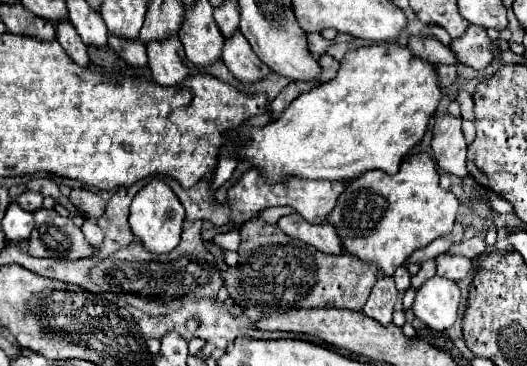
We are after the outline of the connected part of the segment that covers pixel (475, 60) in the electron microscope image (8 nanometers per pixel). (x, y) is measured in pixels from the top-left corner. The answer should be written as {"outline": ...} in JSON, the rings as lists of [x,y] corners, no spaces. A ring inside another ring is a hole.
{"outline":[[[468,26],[466,34],[450,42],[450,50],[456,56],[456,64],[484,70],[492,62],[492,40],[480,26]]]}

